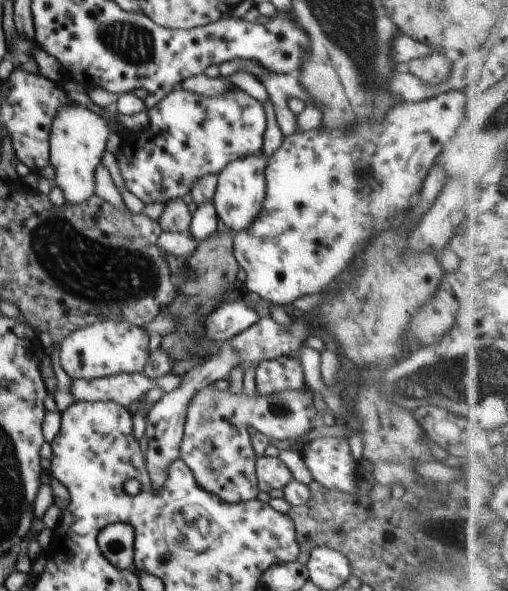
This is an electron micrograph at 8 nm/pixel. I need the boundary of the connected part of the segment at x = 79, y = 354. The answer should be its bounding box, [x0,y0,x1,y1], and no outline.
[60,321,149,379]

